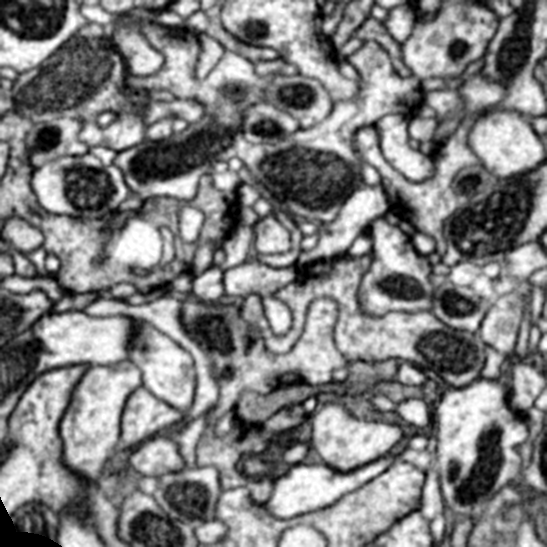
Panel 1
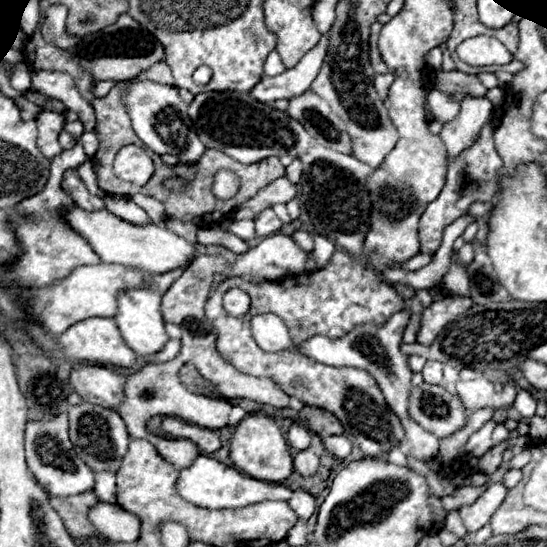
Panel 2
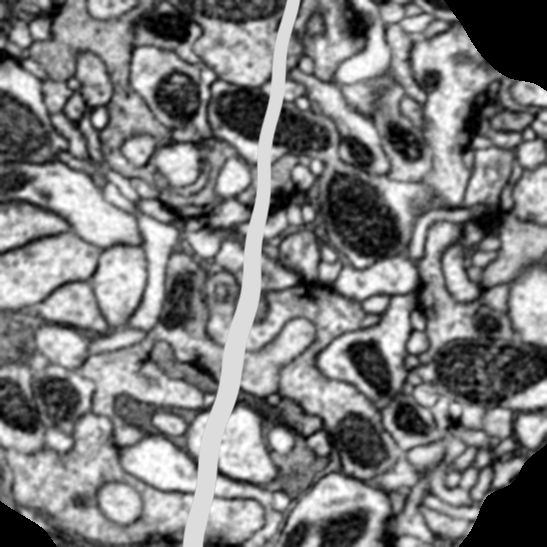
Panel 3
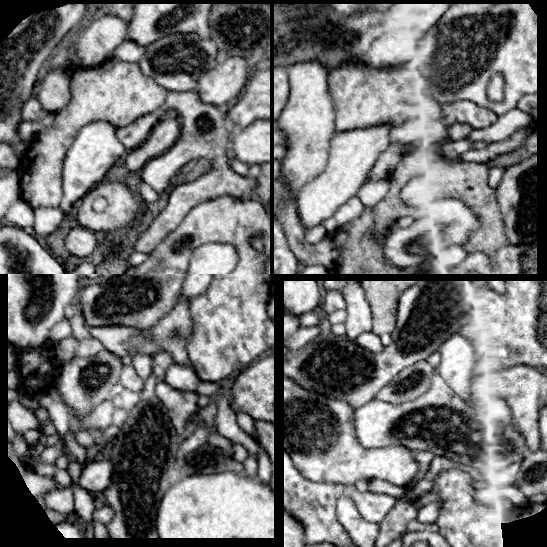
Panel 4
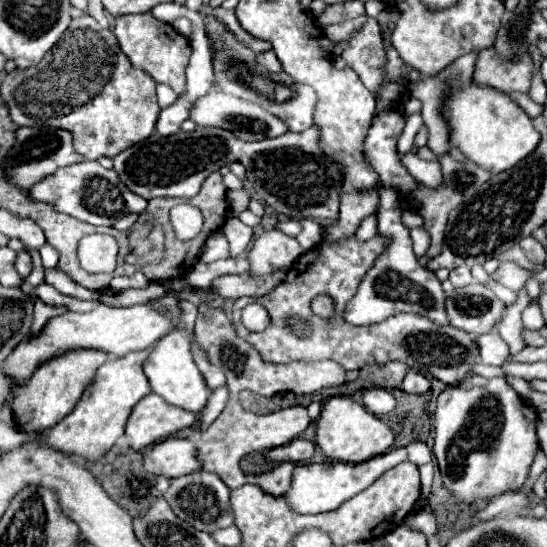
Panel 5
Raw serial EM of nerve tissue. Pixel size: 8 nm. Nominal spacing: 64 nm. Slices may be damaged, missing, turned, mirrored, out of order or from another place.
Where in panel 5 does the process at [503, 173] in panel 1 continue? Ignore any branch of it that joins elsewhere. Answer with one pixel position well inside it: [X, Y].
[492, 131]

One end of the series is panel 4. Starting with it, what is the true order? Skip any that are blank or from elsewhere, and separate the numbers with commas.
4, 2, 5, 3, 1

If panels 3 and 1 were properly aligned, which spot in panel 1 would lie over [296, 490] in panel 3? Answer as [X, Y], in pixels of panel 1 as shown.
[424, 429]

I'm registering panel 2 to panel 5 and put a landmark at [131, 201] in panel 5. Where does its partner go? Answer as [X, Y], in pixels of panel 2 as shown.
[189, 138]

